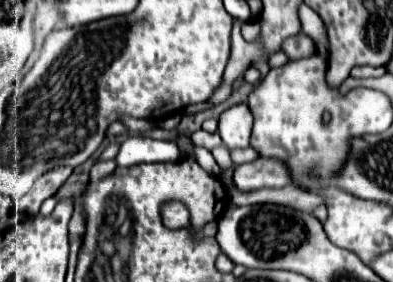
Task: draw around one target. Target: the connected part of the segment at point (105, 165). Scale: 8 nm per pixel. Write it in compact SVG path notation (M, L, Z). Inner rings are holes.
M101 160L101 162L97 162L97 164L91 168L91 180L99 180L99 178L111 174L111 172L115 170L115 166L117 166L115 160Z

